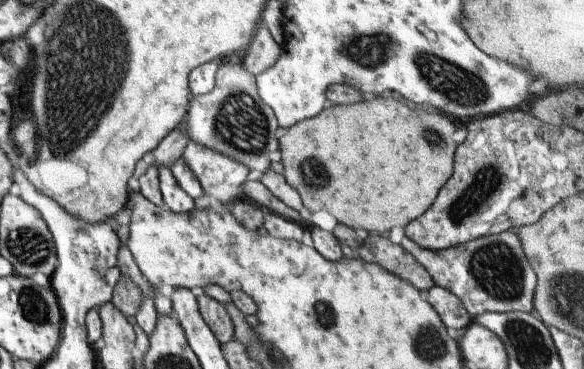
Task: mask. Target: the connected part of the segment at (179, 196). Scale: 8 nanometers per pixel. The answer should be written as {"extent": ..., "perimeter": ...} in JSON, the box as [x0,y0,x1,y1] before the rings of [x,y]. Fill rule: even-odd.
{"extent":[157,165,194,213],"perimeter":[[[158,165],[157,169],[164,206],[175,213],[187,213],[194,210],[194,199],[178,184],[171,167]]]}

